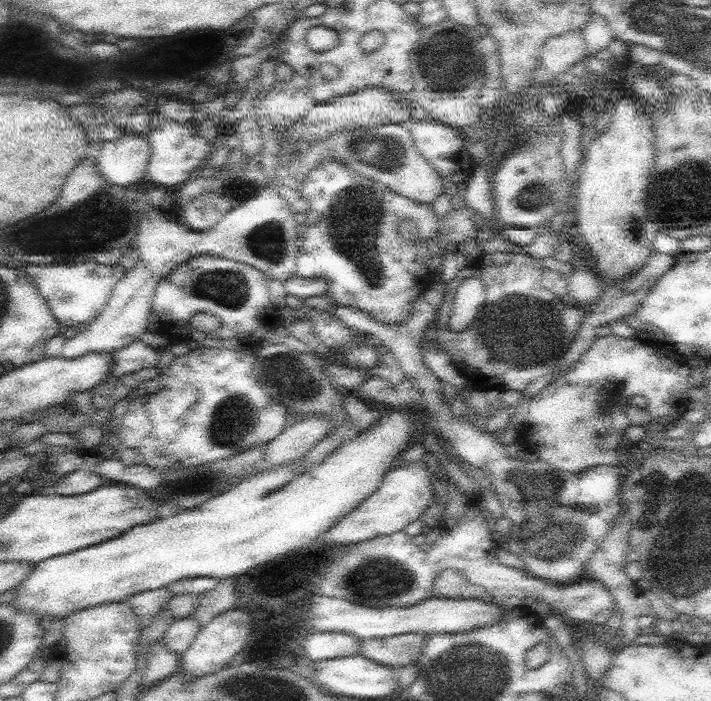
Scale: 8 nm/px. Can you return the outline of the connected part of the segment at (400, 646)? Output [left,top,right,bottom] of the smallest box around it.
[357,634,423,670]

